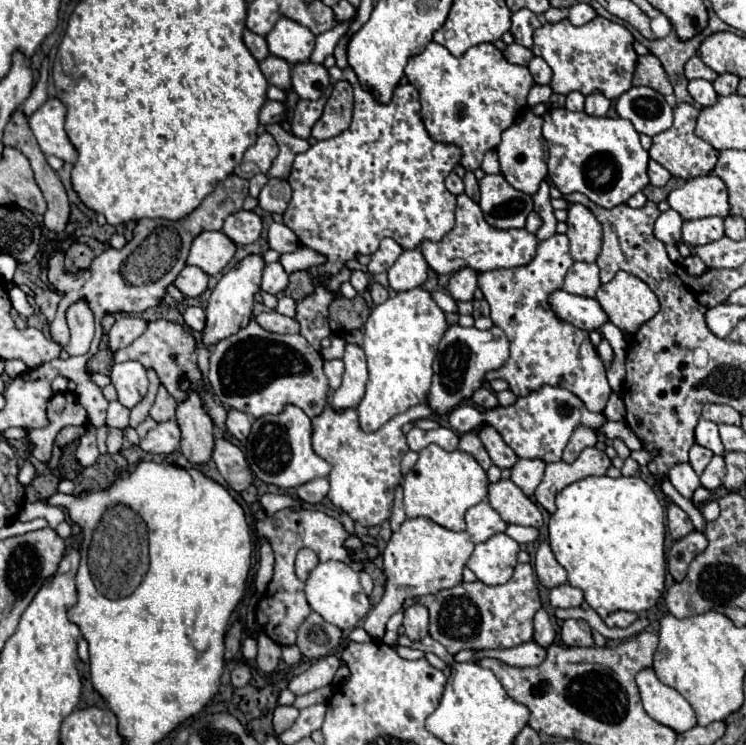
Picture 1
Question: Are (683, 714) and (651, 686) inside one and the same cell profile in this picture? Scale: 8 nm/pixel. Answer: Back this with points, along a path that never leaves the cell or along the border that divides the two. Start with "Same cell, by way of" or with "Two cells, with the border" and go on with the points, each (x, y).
Same cell, by way of (664, 704)

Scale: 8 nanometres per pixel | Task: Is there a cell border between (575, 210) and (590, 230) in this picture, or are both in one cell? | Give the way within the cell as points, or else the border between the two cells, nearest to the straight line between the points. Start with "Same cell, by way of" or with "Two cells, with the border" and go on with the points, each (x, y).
Same cell, by way of (589, 217)

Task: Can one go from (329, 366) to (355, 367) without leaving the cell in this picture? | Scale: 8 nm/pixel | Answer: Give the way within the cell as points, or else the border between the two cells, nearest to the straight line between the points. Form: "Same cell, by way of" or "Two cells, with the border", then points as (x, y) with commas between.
Two cells, with the border (332, 391), (339, 389), (340, 385), (342, 384), (345, 365), (341, 359)

